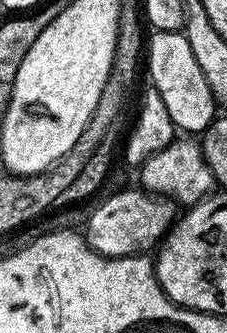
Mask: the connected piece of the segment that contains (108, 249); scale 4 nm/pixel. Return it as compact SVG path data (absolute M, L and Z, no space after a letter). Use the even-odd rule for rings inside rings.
M135 189L135 191L118 191L106 200L99 202L95 211L84 226L84 238L98 255L107 255L109 259L119 259L125 255L141 255L155 250L165 239L167 231L176 222L175 204L169 198L161 195L151 195L149 191Z

